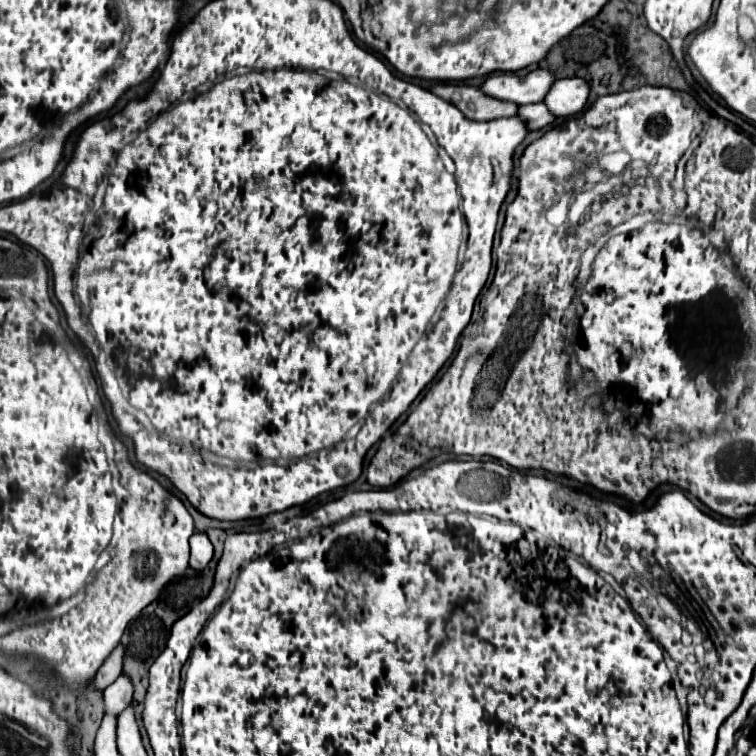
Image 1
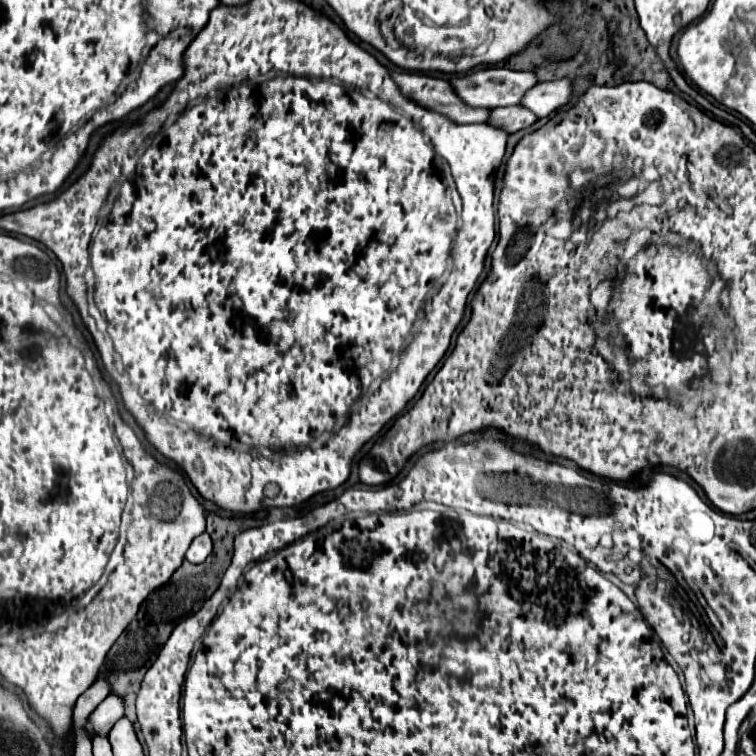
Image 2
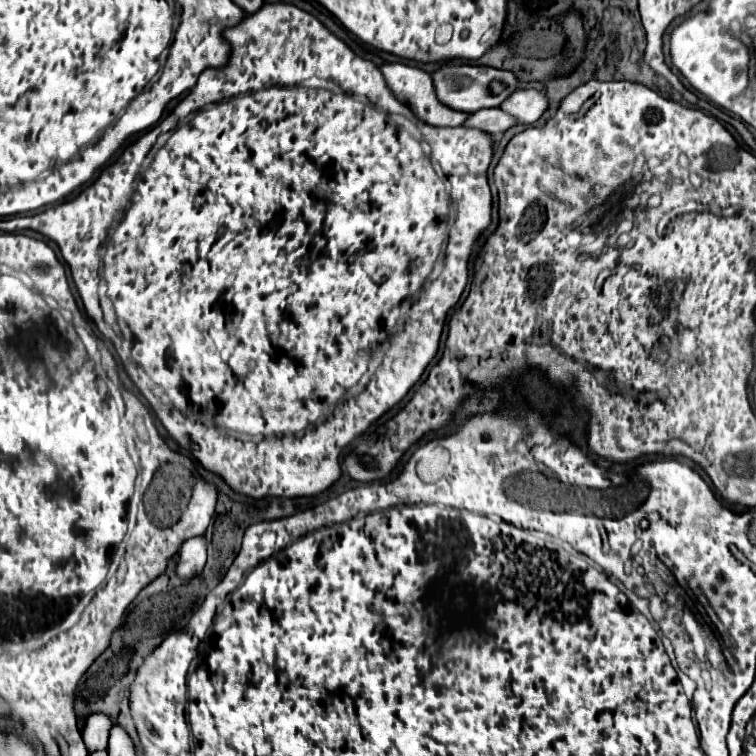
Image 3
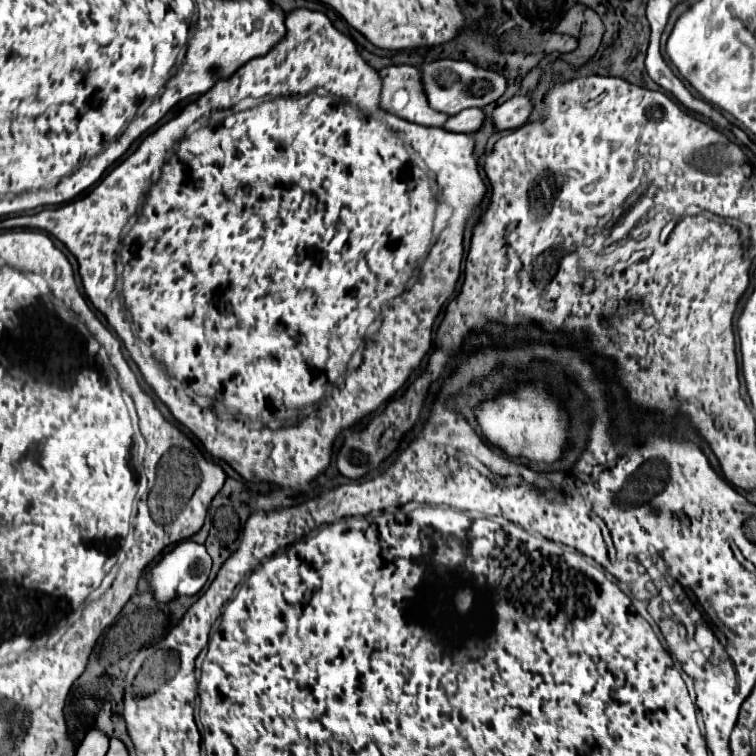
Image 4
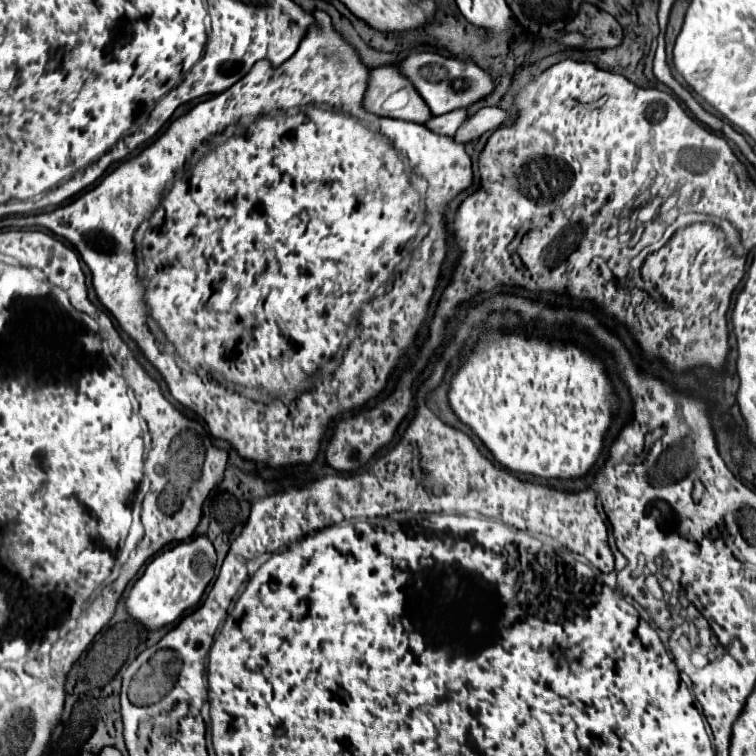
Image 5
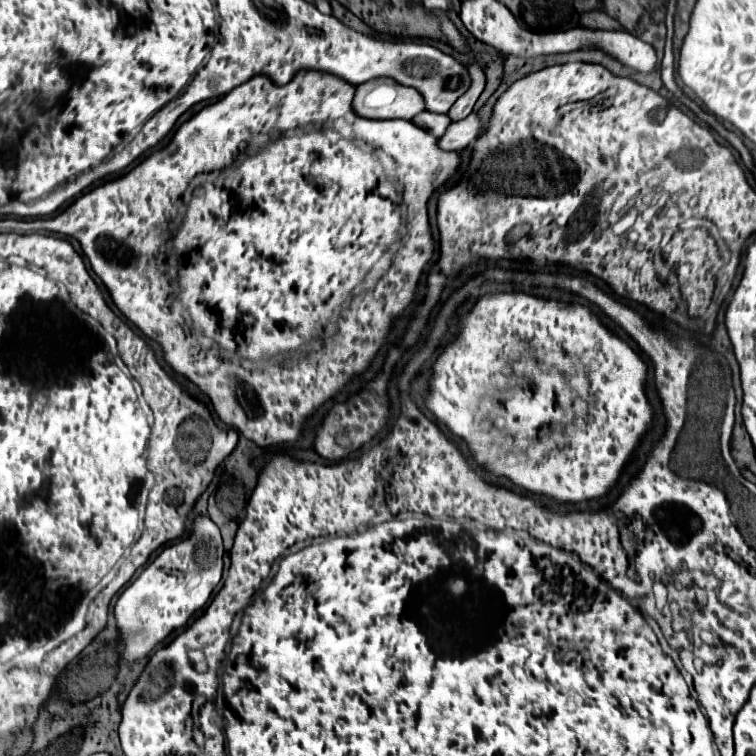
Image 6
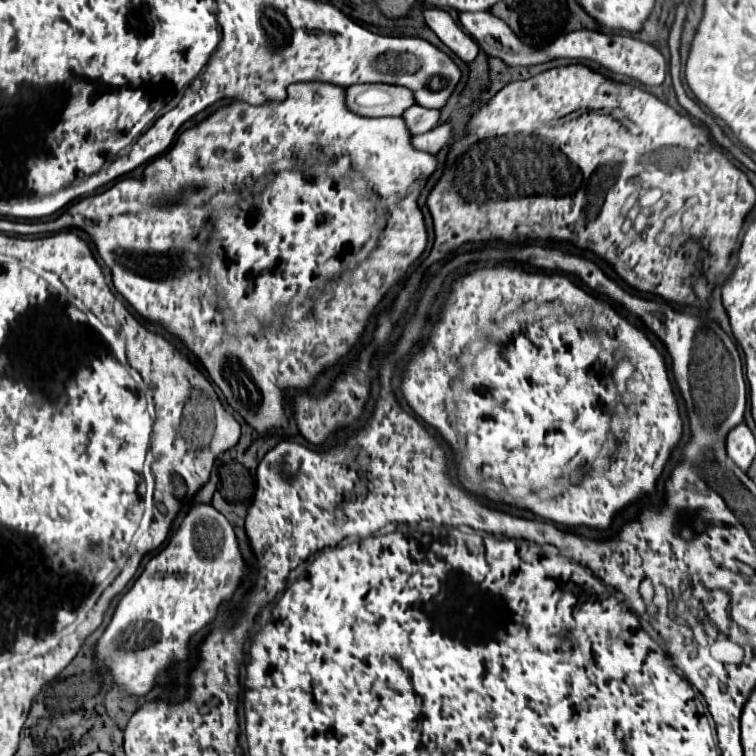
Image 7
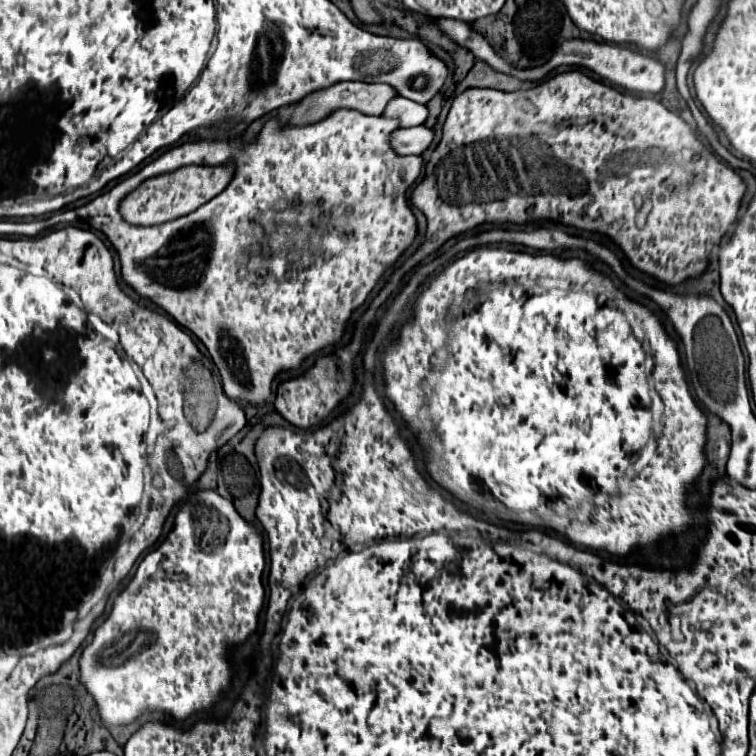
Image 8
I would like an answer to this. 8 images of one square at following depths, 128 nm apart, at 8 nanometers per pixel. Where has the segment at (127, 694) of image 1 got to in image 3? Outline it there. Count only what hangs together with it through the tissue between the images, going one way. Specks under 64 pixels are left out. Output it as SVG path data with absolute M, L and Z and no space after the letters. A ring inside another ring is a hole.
M90 714L90 718L86 720L86 726L84 726L84 732L82 732L88 752L104 750L108 746L108 734L110 734L112 726L114 726L114 722L110 722L110 718L106 718L106 714Z

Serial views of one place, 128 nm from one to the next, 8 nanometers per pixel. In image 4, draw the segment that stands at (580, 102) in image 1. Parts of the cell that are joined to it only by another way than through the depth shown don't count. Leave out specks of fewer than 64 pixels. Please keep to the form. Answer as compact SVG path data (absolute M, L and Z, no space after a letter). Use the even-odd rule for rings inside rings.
M516 94L500 104L492 114L492 124L498 130L516 130L528 122L532 114L532 98L528 94Z

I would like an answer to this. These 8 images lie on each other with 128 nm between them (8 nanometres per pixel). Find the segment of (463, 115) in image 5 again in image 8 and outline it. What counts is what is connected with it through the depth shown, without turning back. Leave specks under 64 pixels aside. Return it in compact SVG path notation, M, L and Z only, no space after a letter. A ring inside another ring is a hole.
M394 98L388 108L384 110L386 118L398 118L402 128L412 128L412 126L420 126L426 122L428 118L428 108L424 104L416 104L408 98Z

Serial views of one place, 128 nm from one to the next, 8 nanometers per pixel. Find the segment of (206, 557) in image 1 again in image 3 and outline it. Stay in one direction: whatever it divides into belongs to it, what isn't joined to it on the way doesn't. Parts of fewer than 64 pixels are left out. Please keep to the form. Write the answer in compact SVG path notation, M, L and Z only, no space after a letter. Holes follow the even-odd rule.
M196 536L182 544L180 550L180 562L176 566L176 574L180 578L194 578L202 572L206 564L206 538Z

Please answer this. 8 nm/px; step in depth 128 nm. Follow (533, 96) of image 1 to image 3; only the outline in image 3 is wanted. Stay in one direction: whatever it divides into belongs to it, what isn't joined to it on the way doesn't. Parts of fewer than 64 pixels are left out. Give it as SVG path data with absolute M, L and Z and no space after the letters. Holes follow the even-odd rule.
M442 66L432 74L436 96L440 102L446 106L460 110L460 112L478 112L482 108L494 108L500 106L512 92L518 90L520 80L516 78L514 72L508 70L498 70L498 68L488 68L488 66Z

